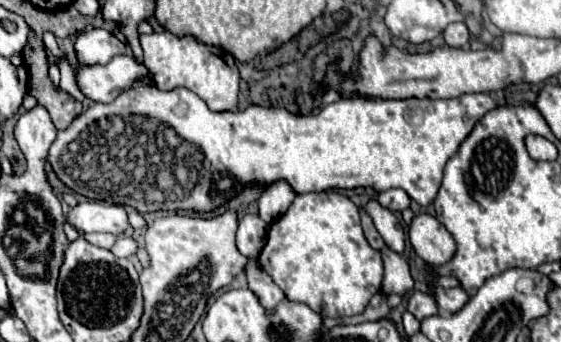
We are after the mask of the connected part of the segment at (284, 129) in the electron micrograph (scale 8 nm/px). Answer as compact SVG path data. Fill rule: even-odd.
M139 79L135 81L129 89L121 91L117 99L109 105L103 103L93 103L87 111L83 111L67 129L59 131L57 141L53 143L49 151L49 163L53 165L55 173L61 177L61 181L75 193L89 197L89 199L101 199L107 203L117 203L117 205L131 205L139 213L149 213L149 211L177 211L177 209L195 209L195 211L211 211L219 205L223 205L229 197L233 197L245 183L257 181L271 185L277 179L287 179L289 185L293 187L295 193L305 193L305 191L327 191L327 189L355 189L355 187L373 187L375 191L385 191L391 187L401 187L409 193L413 201L419 205L427 205L435 199L441 179L443 179L443 169L445 163L457 153L461 143L467 139L467 135L473 131L477 121L491 109L497 109L497 103L489 93L471 93L471 95L461 95L457 99L405 99L405 101L385 101L385 99L363 99L363 97L349 97L349 99L339 99L337 103L327 105L321 109L317 115L291 115L285 109L263 109L263 107L249 107L245 111L235 111L235 113L213 113L207 103L197 97L193 91L159 91L149 79Z

